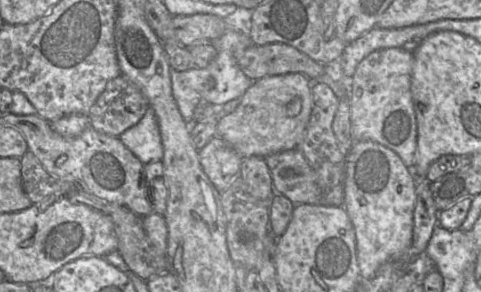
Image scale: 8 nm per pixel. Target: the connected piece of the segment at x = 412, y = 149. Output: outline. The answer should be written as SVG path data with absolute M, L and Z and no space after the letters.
M387 48L365 57L352 76L349 92L351 135L354 141L371 140L393 150L405 166L415 163L417 123L411 93L412 50Z

